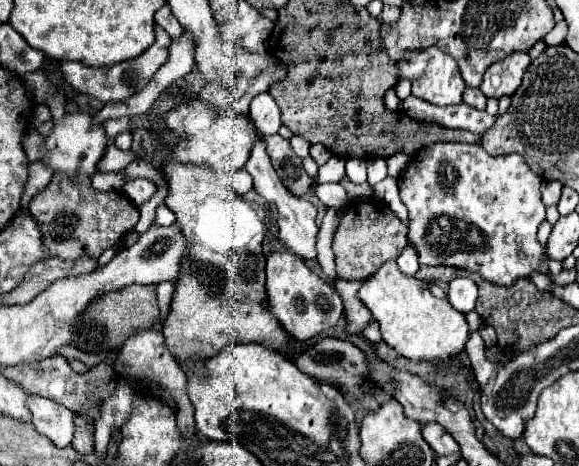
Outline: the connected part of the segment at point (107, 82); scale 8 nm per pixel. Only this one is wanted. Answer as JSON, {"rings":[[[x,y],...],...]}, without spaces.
{"rings":[[[156,24],[154,28],[156,32],[156,42],[138,58],[134,60],[128,60],[128,62],[122,62],[122,64],[114,64],[114,66],[100,66],[100,68],[94,68],[94,66],[84,66],[80,62],[60,62],[60,70],[64,74],[64,80],[84,92],[84,94],[90,94],[94,98],[98,98],[100,102],[108,104],[108,102],[120,102],[124,98],[130,98],[132,94],[136,94],[140,90],[142,84],[146,84],[166,62],[168,62],[168,48],[170,48],[170,36],[166,34],[164,28],[160,28]]]}

